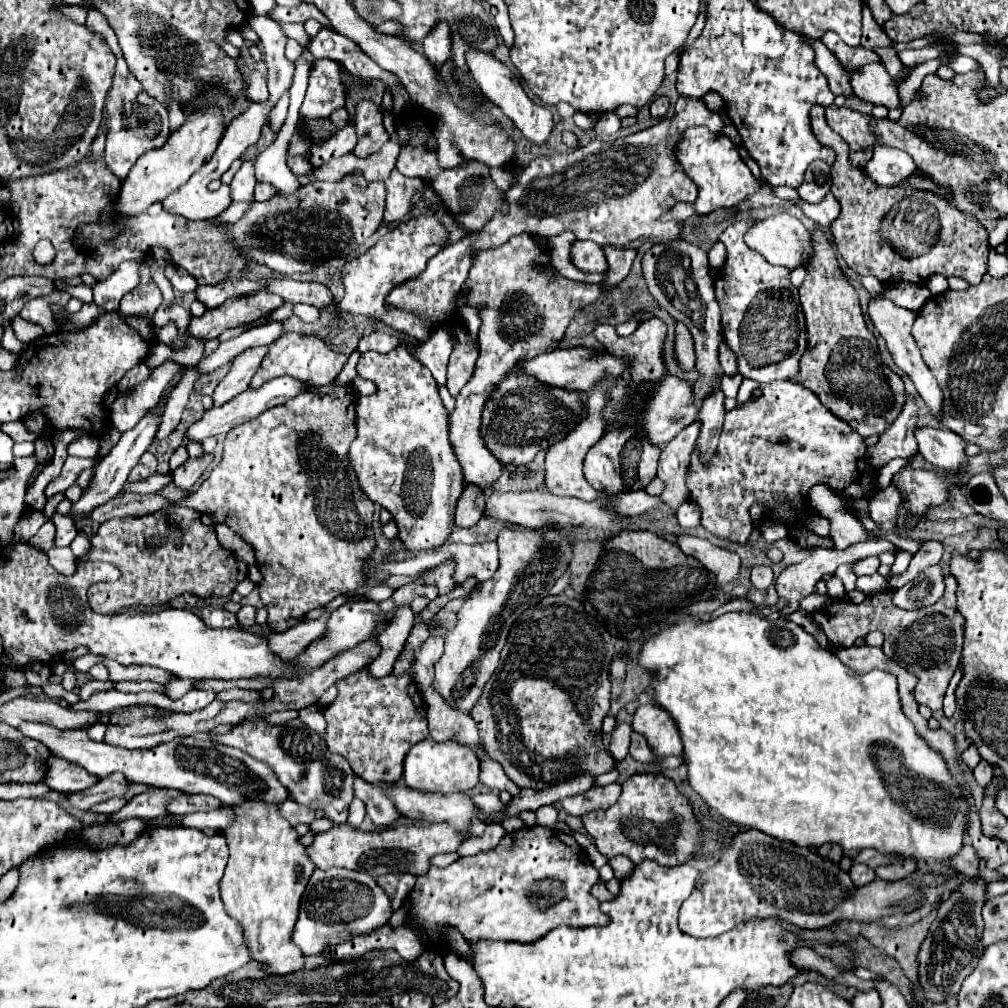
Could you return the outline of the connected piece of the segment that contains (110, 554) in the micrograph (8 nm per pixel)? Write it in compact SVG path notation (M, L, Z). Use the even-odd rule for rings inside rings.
M190 508L180 510L160 510L148 516L138 518L116 518L102 522L98 532L90 538L90 552L86 556L80 556L80 560L102 560L114 564L122 576L114 584L100 584L100 588L92 588L88 592L90 608L98 614L116 614L122 608L130 606L158 606L166 604L172 598L190 592L194 596L230 596L238 584L238 576L242 574L242 580L248 576L248 566L238 560L228 548L224 548L216 540L216 532L212 526L204 526L200 522L200 514Z

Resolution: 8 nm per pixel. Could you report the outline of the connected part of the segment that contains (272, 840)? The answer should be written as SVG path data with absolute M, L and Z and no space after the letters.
M246 800L234 808L236 820L224 830L230 858L220 880L220 896L226 912L240 922L252 960L260 962L262 970L272 976L290 976L298 970L304 970L304 956L300 948L292 942L292 932L298 920L300 898L308 884L308 878L314 872L314 864L306 858L304 846L298 844L298 834L294 832L294 828L276 810L276 804L266 804L260 800Z

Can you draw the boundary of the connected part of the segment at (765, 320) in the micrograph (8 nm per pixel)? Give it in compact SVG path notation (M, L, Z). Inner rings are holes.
M750 218L736 220L732 226L728 226L728 232L720 234L720 242L726 246L728 258L726 264L716 274L716 300L722 312L724 342L738 358L738 372L744 378L768 384L776 380L788 380L798 374L798 360L806 350L806 328L800 318L798 296L792 294L790 272L782 266L768 266L762 254L752 252L742 240L748 230L750 230Z

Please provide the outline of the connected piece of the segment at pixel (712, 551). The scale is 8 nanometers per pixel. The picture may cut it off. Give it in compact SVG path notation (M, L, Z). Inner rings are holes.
M680 532L674 536L674 544L686 554L702 562L708 570L716 574L716 582L734 582L738 578L740 570L740 558L734 552L728 552L720 546L714 546L712 542L692 536L688 532Z

